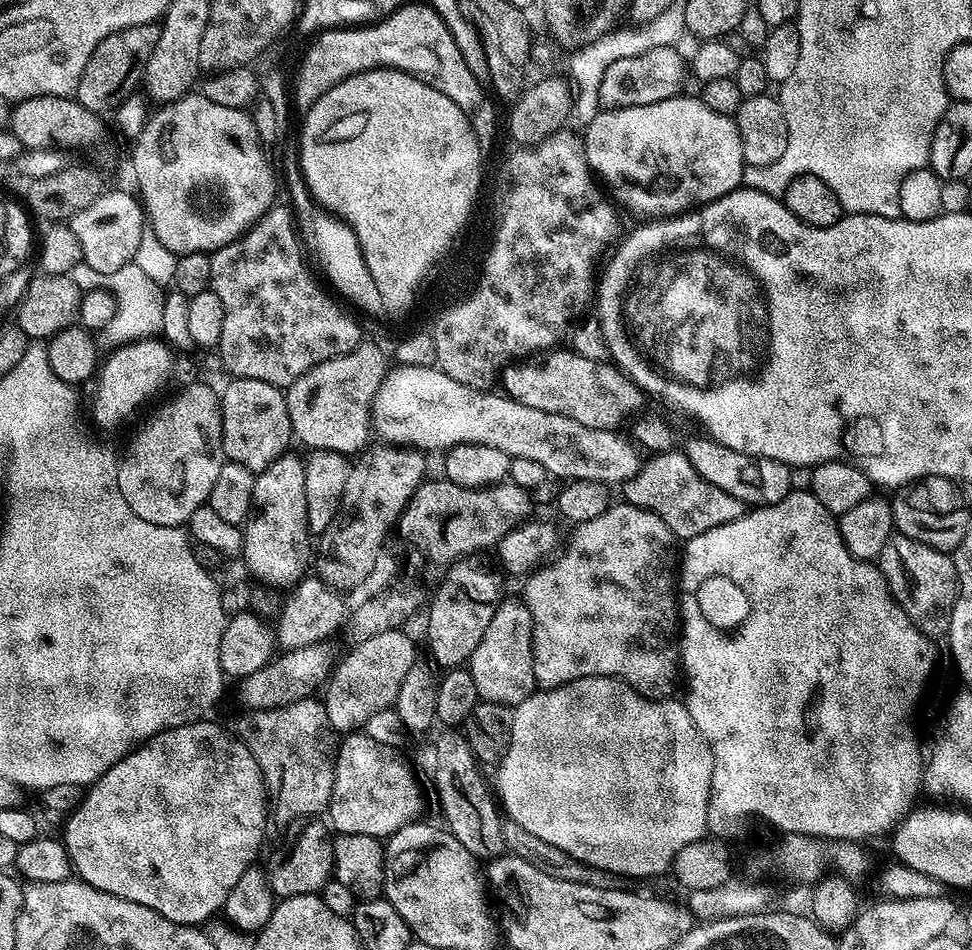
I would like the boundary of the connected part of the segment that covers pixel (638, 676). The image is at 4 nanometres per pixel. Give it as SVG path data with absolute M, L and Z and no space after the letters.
M627 502L613 503L605 512L598 514L598 518L577 524L571 531L572 541L569 542L568 549L566 549L566 544L555 559L537 568L523 581L525 584L522 599L532 615L532 649L534 650L534 678L537 689L557 688L587 676L615 676L617 680L624 680L648 700L669 699L675 693L672 691L676 688L676 675L679 677L682 672L678 635L678 576L674 571L678 564L676 536L670 530L670 526L666 526L666 522L658 518L658 514L650 510L642 510Z

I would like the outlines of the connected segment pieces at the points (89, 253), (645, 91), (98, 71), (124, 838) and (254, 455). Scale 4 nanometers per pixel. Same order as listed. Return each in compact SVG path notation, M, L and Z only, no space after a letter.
M105 190L91 206L86 206L82 214L70 221L74 234L78 238L78 246L82 246L83 263L89 264L102 274L114 274L114 270L122 270L122 266L133 263L138 250L138 242L142 242L142 234L146 231L146 217L143 207L135 195L128 192L112 192Z
M658 46L644 52L634 52L632 57L619 58L611 63L604 73L598 98L601 109L629 108L630 106L650 106L666 98L681 95L686 76L686 60L676 53L675 47Z
M159 23L143 24L142 26L126 26L98 42L90 54L86 64L80 69L80 81L74 89L74 99L86 110L97 114L115 109L125 96L133 91L128 79L139 77L144 71L160 33Z
M211 719L193 720L190 724L183 724L165 732L159 732L144 741L139 748L132 749L128 755L110 766L106 774L102 774L83 793L80 805L67 817L68 825L64 828L62 839L64 848L68 851L68 858L72 863L72 871L80 880L88 883L107 894L117 895L129 902L136 902L141 906L148 906L172 923L204 926L215 912L223 909L230 890L234 890L234 882L246 874L248 868L257 863L256 855L264 844L264 828L268 822L268 790L264 786L264 775L260 772L254 754L245 746L243 740L232 736L224 728L211 724Z
M254 378L229 381L220 396L224 455L231 463L246 466L246 470L258 474L266 470L270 462L285 455L289 451L288 443L293 443L288 401L285 393L270 382L258 382Z

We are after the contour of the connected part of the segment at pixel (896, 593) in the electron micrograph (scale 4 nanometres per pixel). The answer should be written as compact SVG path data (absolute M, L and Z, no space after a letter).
M894 534L882 546L878 567L888 584L888 591L902 611L912 620L912 625L929 638L943 637L948 630L948 617L956 601L956 561L947 552L914 542Z

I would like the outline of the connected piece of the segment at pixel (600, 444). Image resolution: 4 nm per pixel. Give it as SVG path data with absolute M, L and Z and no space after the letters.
M392 366L385 371L384 381L372 399L370 428L376 432L381 441L401 446L413 446L421 450L440 448L447 450L455 444L469 442L494 446L494 450L502 450L509 458L521 456L531 458L533 462L542 462L542 466L550 476L561 482L569 480L589 480L602 482L609 486L622 486L634 474L640 472L642 452L627 435L619 436L619 431L610 428L582 426L582 422L574 422L574 418L566 418L557 412L538 410L534 406L526 406L522 402L512 400L499 391L481 390L470 384L460 384L454 378L441 372L439 367L429 366Z

